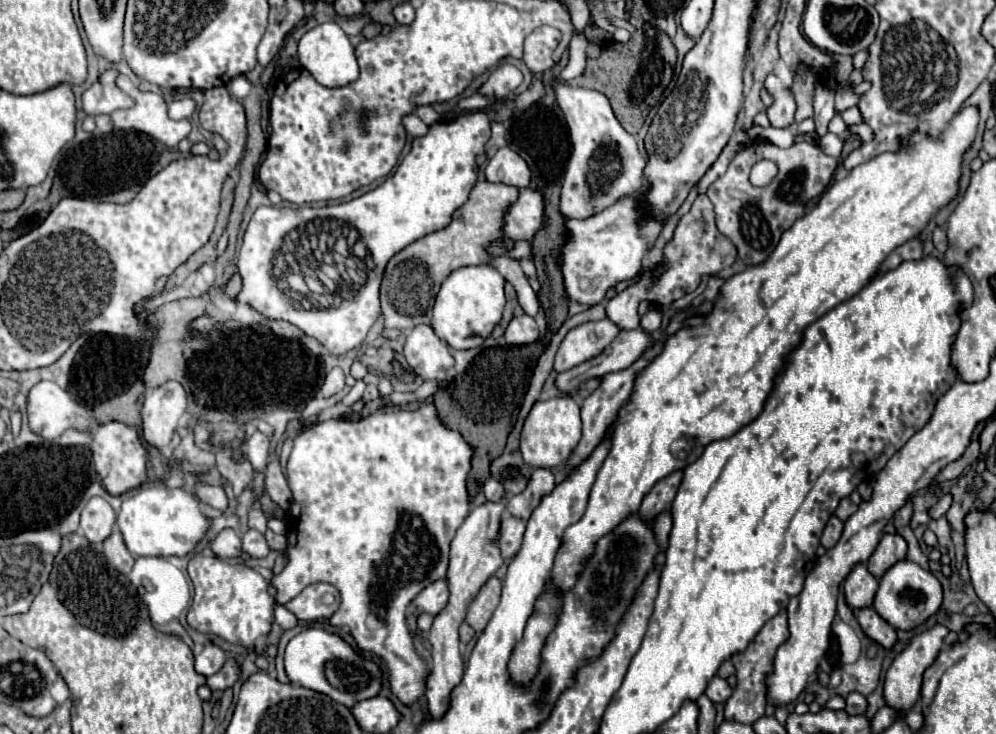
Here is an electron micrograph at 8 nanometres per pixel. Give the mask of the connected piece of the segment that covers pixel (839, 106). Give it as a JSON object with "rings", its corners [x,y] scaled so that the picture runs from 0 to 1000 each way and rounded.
{"rings":[[[846,119],[838,129],[838,151],[840,154],[846,154],[848,149],[856,146],[860,138],[862,138],[862,129],[856,129],[856,121],[854,119]]]}

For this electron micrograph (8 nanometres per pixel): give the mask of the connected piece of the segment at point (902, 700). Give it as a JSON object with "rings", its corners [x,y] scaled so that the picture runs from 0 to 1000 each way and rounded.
{"rings":[[[939,851],[923,865],[917,865],[915,873],[911,876],[911,881],[899,895],[897,906],[893,909],[891,920],[889,920],[889,955],[899,963],[899,966],[915,966],[917,958],[921,958],[923,947],[925,947],[925,931],[927,931],[927,917],[931,909],[937,906],[937,901],[943,892],[943,884],[947,879],[949,865],[953,862],[953,857],[949,851]]]}

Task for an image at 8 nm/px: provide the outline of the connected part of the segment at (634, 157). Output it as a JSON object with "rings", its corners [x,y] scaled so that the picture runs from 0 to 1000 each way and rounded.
{"rings":[[[563,108],[555,110],[555,121],[559,140],[567,157],[575,195],[571,228],[565,241],[563,287],[573,298],[589,298],[615,279],[621,268],[626,268],[626,263],[640,257],[648,247],[646,230],[650,225],[650,217],[644,211],[640,189],[630,181],[619,165],[605,127],[585,119],[573,119]]]}

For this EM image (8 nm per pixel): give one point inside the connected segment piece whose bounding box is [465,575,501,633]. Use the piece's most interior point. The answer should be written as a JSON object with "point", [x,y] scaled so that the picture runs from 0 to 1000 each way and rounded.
{"point":[481,834]}

